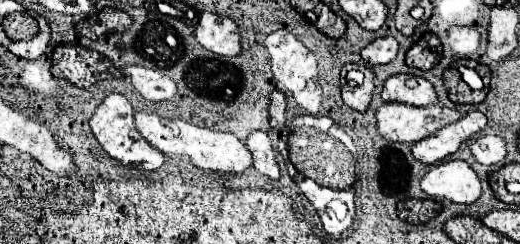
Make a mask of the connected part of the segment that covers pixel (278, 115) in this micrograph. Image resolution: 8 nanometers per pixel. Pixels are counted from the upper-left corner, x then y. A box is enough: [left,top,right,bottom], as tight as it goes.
[270,92,286,128]

